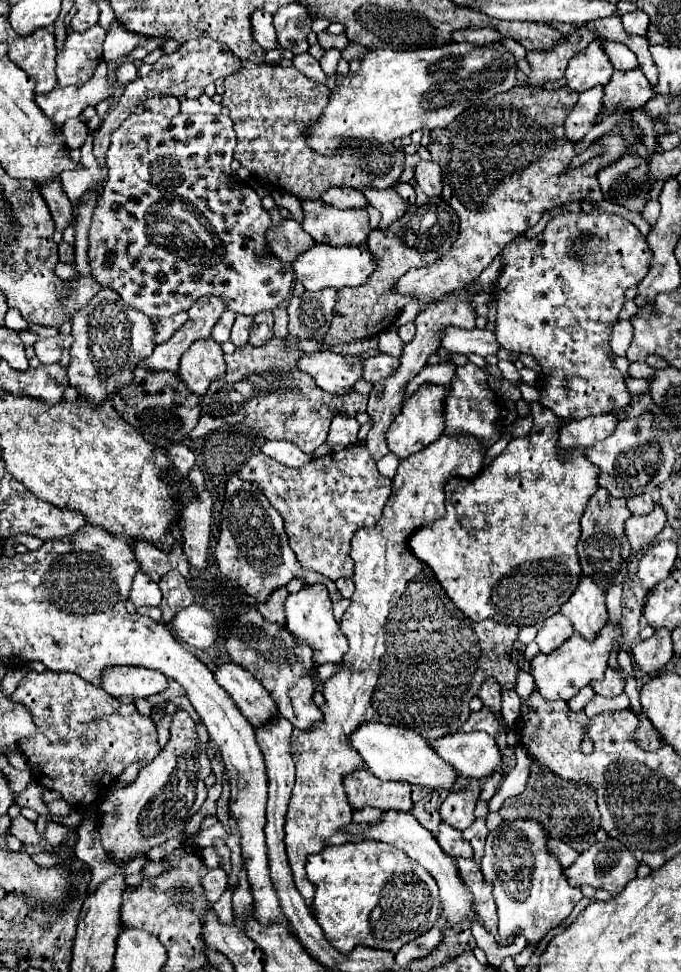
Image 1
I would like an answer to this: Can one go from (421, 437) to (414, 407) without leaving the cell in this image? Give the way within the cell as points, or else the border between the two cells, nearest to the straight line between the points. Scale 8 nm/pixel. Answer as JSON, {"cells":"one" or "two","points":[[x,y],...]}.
{"cells":"one","points":[[417,422]]}

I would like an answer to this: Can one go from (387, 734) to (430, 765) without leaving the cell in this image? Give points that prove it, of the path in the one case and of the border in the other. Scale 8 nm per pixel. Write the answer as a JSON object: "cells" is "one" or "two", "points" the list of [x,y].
{"cells":"one","points":[[405,755]]}

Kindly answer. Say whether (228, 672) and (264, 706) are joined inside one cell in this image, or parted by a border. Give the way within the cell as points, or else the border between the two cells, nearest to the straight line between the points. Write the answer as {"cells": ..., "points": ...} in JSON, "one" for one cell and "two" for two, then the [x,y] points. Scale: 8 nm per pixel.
{"cells":"one","points":[[238,697],[251,709]]}

